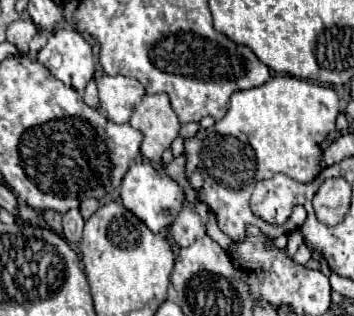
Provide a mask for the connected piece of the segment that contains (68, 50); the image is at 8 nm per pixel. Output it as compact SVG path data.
M57 28L49 34L37 60L51 70L53 76L83 92L93 78L95 62L91 44L75 28Z

